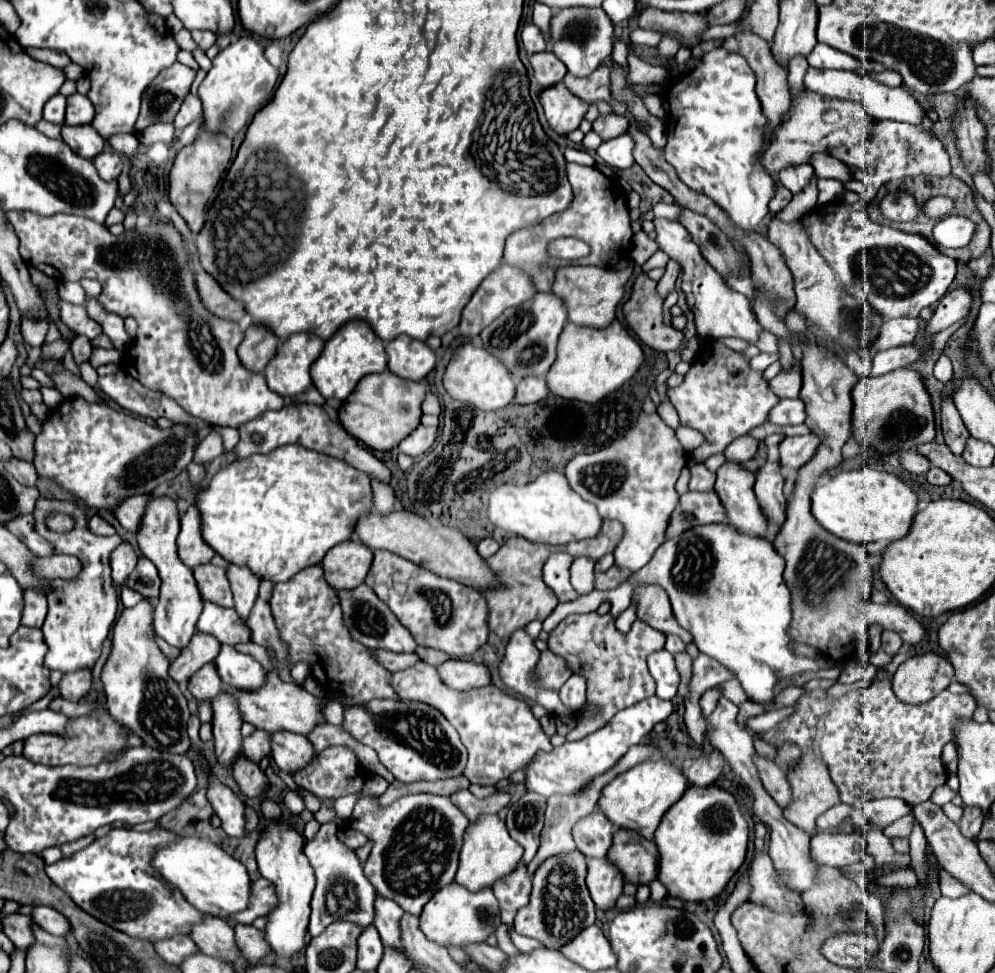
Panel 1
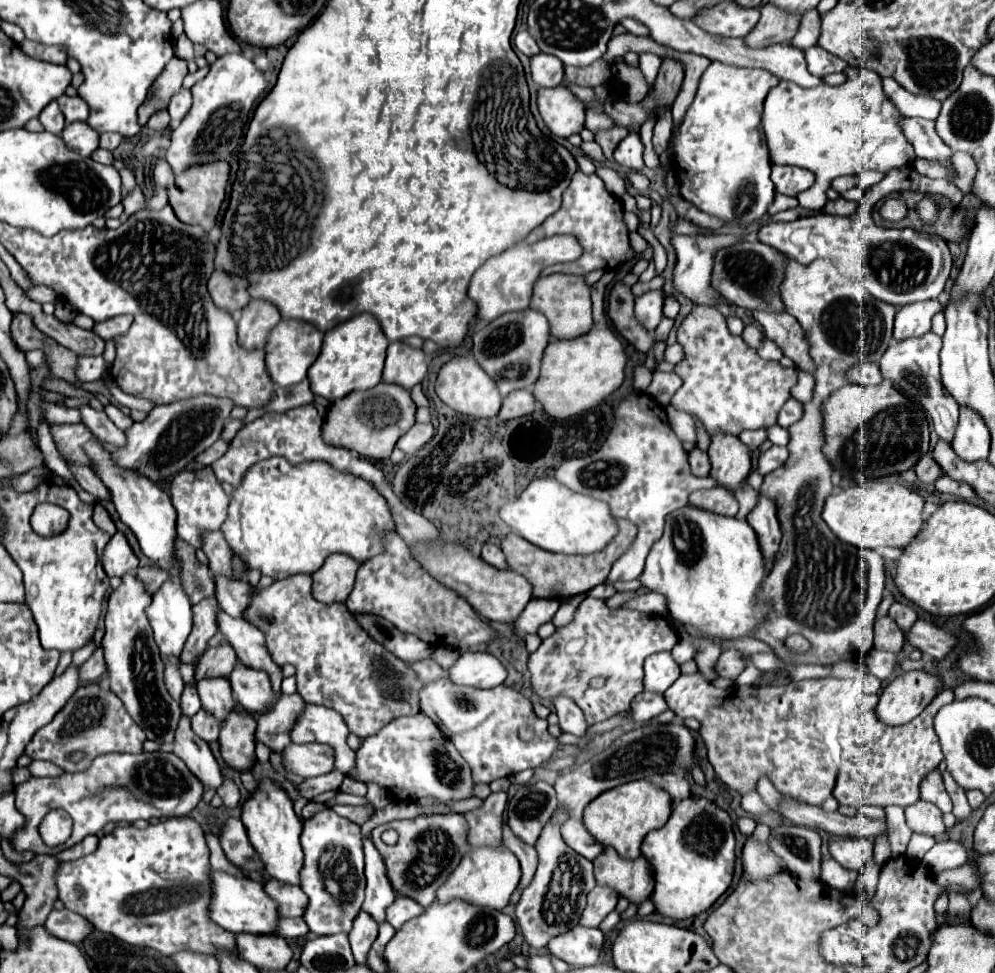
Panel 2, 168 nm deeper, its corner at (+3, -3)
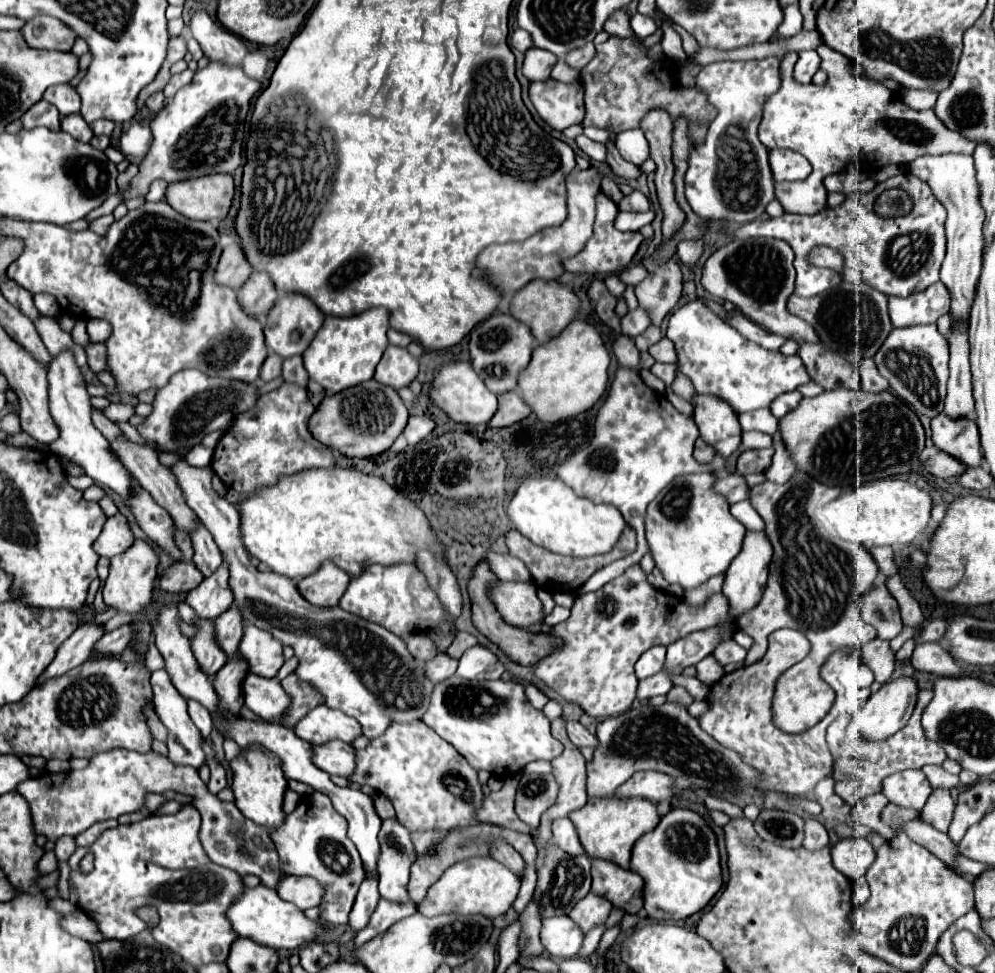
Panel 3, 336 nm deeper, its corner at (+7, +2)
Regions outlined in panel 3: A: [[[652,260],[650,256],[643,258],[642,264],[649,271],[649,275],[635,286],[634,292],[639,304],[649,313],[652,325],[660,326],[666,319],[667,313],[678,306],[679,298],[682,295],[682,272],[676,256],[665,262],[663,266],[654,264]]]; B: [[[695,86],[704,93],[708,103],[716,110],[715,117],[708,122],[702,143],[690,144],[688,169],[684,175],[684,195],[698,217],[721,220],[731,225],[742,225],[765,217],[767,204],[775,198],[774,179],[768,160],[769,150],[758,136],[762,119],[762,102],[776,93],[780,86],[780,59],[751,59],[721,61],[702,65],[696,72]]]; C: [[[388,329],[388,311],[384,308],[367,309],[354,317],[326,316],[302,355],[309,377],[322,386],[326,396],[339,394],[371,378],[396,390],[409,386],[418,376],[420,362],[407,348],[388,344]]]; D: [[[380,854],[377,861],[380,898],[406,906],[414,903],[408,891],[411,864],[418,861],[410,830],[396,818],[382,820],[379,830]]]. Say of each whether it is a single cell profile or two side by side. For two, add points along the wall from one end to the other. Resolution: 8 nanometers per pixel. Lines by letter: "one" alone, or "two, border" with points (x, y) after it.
A: one
B: one
C: two, border (388, 344), (376, 365), (374, 377)
D: one

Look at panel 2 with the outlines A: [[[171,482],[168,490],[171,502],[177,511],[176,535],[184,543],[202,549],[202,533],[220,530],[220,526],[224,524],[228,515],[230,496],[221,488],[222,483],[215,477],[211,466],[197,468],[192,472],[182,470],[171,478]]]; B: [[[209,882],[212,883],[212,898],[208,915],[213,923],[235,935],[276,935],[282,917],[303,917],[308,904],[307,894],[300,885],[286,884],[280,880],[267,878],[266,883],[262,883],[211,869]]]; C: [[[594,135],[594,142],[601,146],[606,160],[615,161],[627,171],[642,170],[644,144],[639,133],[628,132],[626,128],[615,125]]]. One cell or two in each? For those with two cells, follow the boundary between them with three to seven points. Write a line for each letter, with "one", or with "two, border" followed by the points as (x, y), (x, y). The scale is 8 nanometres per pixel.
A: one
B: two, border (264, 883), (263, 888), (275, 902), (282, 916)
C: two, border (630, 132), (616, 146), (613, 153), (614, 160)

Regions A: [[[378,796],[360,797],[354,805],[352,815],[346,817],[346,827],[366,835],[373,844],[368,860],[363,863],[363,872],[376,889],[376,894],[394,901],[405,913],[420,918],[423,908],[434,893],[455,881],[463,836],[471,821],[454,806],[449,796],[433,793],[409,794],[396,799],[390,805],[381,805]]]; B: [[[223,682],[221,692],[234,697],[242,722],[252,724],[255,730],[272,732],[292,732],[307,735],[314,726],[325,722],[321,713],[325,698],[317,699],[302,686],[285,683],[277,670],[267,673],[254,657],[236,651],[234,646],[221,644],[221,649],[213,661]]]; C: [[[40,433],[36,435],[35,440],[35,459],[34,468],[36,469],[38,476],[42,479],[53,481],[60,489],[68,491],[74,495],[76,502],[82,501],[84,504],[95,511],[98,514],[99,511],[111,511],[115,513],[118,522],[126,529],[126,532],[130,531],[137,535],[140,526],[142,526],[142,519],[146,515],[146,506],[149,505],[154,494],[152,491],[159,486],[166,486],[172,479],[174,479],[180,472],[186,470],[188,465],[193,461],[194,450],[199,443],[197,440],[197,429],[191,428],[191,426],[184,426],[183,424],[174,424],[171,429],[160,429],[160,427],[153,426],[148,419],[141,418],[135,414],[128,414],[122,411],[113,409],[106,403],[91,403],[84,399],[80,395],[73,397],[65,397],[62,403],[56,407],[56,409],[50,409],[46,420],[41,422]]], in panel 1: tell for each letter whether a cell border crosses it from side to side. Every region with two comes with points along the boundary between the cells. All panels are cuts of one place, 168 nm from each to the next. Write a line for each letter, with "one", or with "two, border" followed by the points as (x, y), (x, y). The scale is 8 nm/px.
A: one
B: two, border (267, 673), (263, 682), (256, 688), (237, 688), (225, 683), (223, 684)
C: two, border (152, 493), (136, 494), (127, 497), (115, 509), (115, 512)

